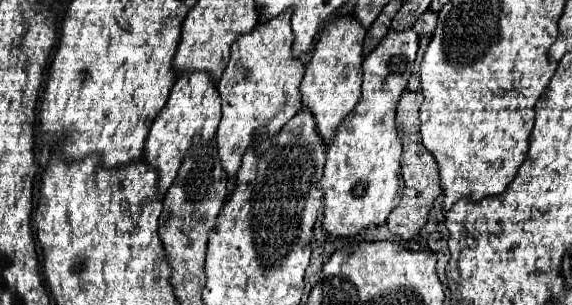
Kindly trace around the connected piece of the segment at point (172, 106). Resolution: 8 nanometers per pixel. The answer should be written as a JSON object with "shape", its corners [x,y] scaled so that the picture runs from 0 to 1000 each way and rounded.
{"shape":[[[355,236],[313,249],[299,289],[288,354],[278,367],[278,380],[271,387],[260,426],[260,446],[253,459],[253,492],[250,492],[250,525],[264,551],[271,551],[278,570],[278,643],[281,649],[302,603],[320,518],[337,479],[337,452],[348,446],[351,466],[365,466],[379,433],[383,393],[386,393],[386,321],[379,308],[376,275],[365,262],[365,249]]]}

